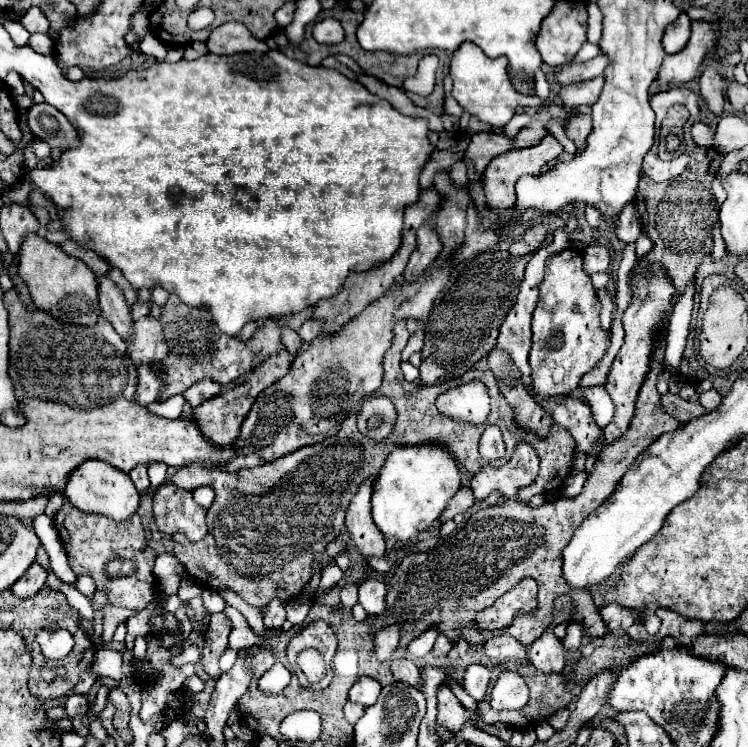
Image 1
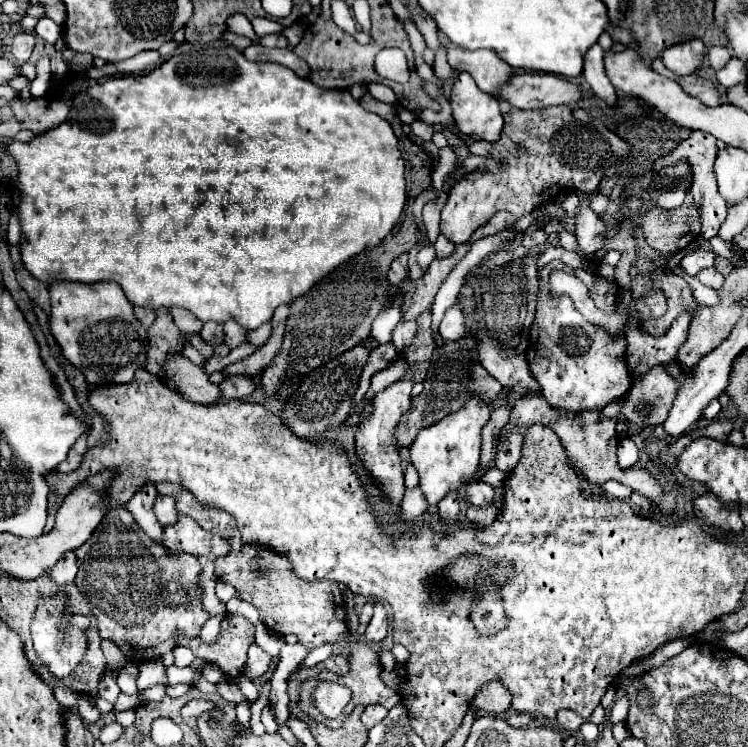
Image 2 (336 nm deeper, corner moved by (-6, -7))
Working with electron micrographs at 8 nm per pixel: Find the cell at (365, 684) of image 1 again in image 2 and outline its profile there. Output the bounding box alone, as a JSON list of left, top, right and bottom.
[362,705,388,729]

